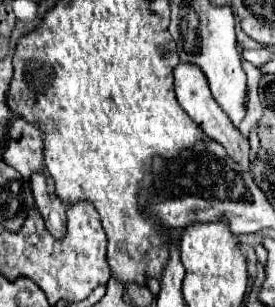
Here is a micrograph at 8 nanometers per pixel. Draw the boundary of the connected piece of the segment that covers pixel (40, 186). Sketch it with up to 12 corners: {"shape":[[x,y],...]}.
{"shape":[[48,173],[30,177],[36,207],[54,237],[64,237],[66,207]]}

